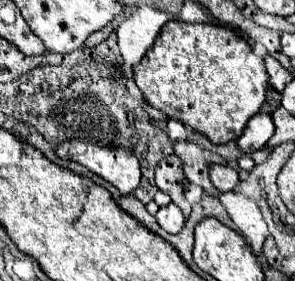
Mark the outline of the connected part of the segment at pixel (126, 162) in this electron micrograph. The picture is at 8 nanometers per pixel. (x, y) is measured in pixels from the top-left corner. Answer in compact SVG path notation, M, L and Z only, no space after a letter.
M60 144L56 148L56 156L80 162L90 172L98 174L114 188L118 188L122 196L132 194L140 186L140 164L136 156L130 156L124 150L88 146L84 154L70 154L68 144Z

